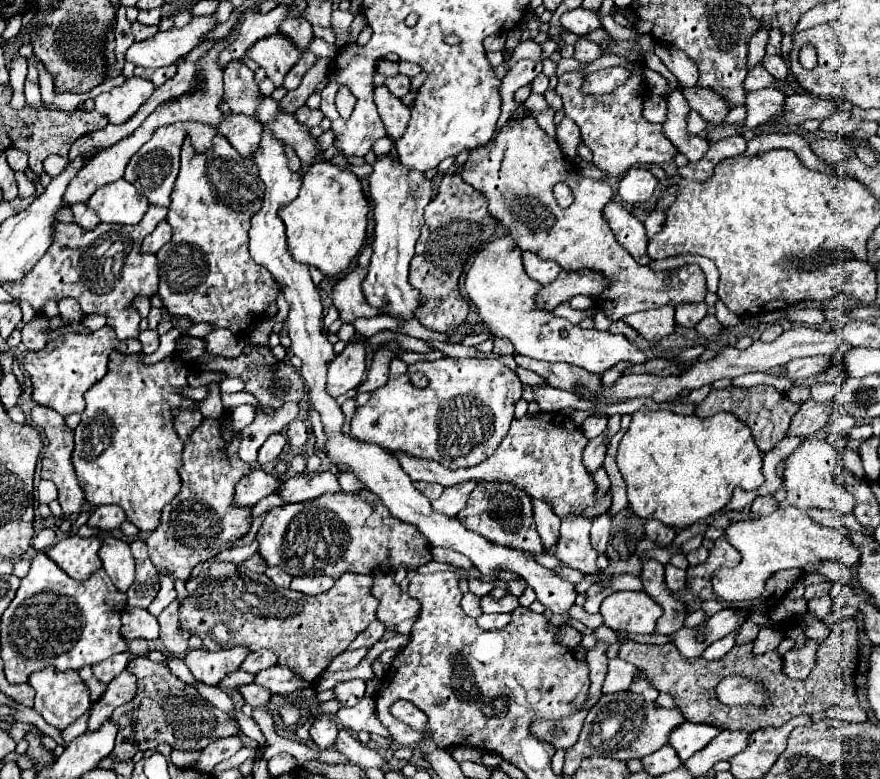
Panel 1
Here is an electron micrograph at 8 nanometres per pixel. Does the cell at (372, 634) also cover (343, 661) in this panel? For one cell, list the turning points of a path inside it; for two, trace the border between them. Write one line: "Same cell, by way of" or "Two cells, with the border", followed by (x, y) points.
Two cells, with the border (348, 650), (354, 651), (355, 649), (360, 649), (361, 647), (364, 647), (370, 651)

